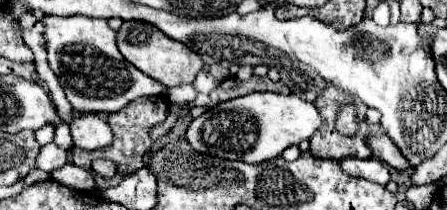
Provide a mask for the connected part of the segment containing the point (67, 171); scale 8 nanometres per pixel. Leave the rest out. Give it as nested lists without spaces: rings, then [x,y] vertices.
[[[67,163],[63,165],[61,169],[53,171],[51,177],[55,181],[59,181],[61,185],[69,187],[69,189],[75,189],[75,191],[91,191],[95,189],[95,181],[93,181],[93,175],[89,171],[83,171],[79,169],[77,165],[73,163]]]

